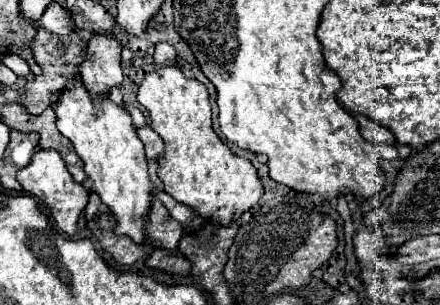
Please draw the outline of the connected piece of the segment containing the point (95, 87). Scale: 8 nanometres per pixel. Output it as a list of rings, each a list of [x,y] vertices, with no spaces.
[[[93,33],[87,43],[87,57],[79,67],[81,79],[89,93],[99,95],[123,81],[121,41],[115,35]]]

